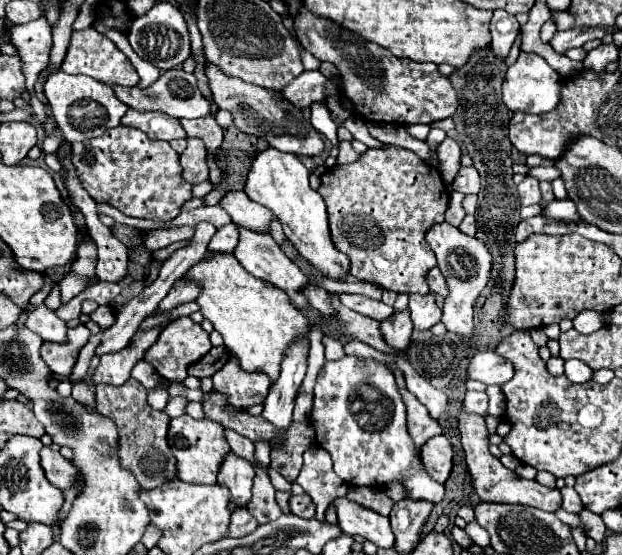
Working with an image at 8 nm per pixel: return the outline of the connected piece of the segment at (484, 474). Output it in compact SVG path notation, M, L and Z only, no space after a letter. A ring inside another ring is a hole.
M461 409L461 411L459 411L459 431L461 431L461 443L463 443L465 461L467 461L467 467L469 467L473 491L479 495L481 501L531 505L531 507L537 507L537 509L543 509L543 511L555 511L555 509L561 505L559 489L549 489L549 487L539 485L537 481L521 479L515 471L503 467L501 461L495 459L495 457L489 453L489 443L487 443L487 435L489 435L489 433L487 433L485 419L483 419L483 417L465 413L465 411Z

